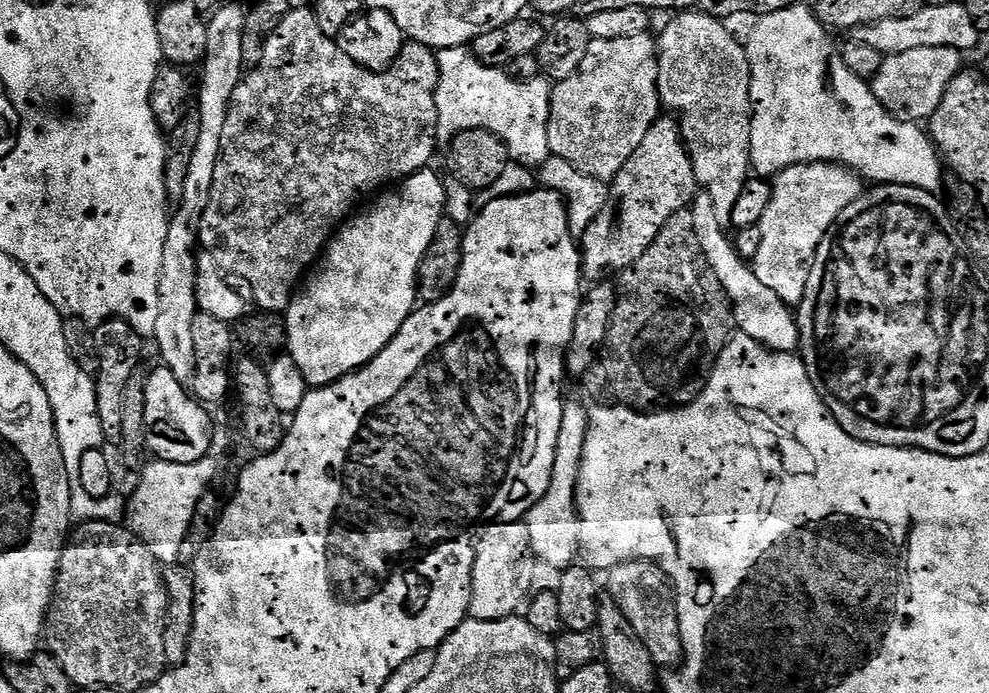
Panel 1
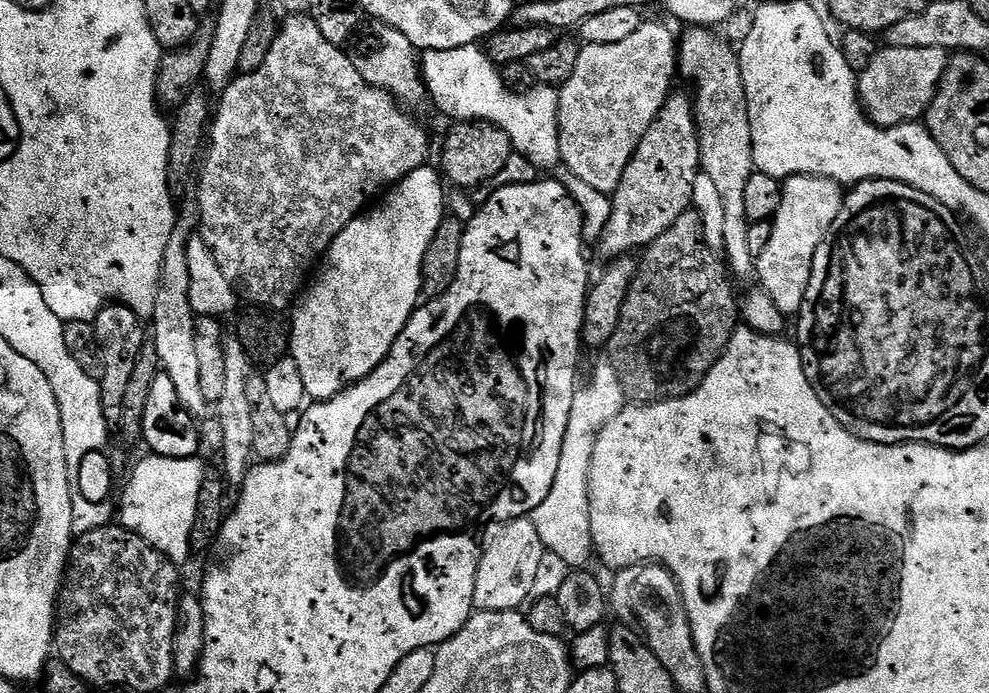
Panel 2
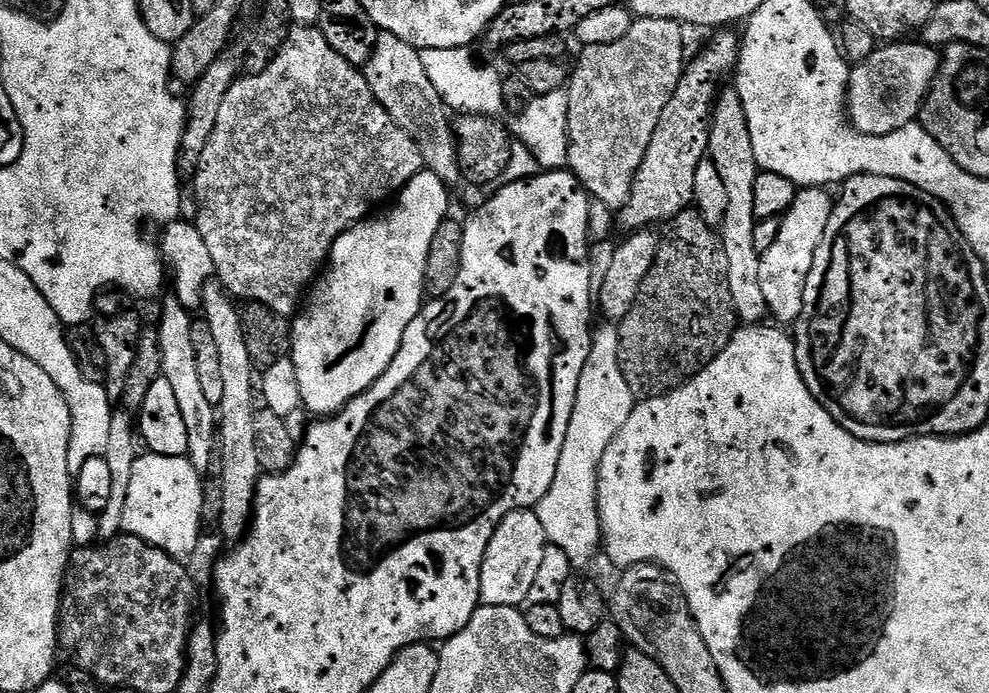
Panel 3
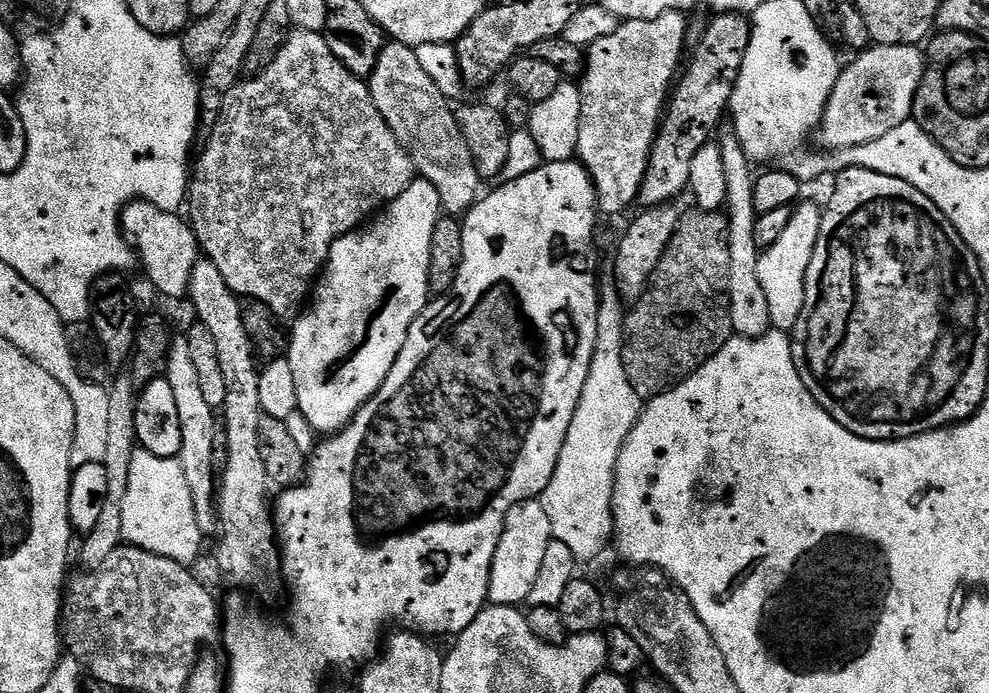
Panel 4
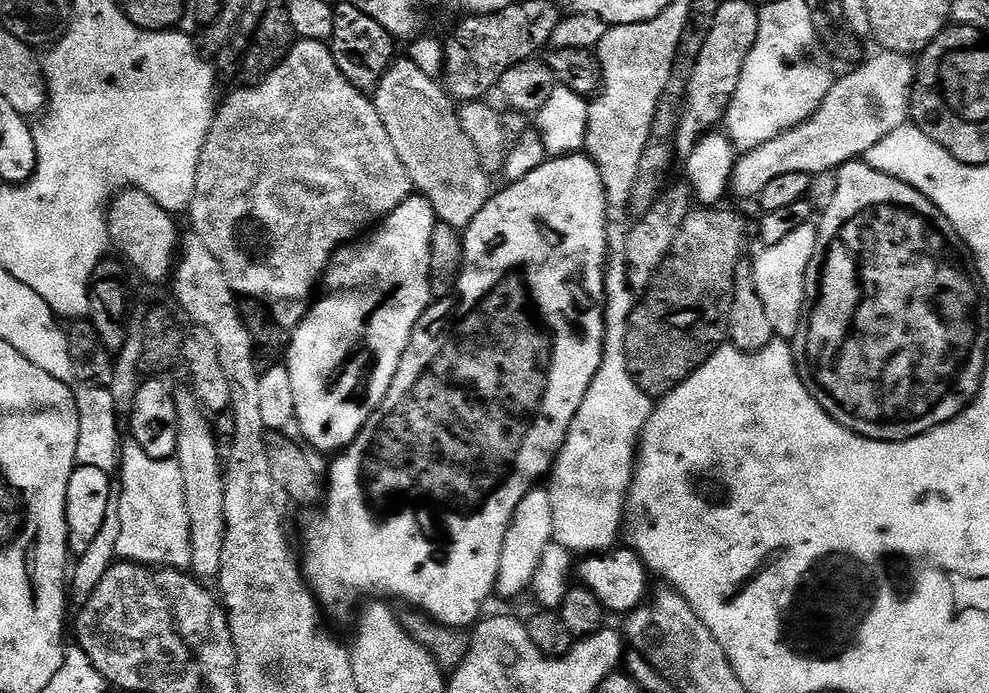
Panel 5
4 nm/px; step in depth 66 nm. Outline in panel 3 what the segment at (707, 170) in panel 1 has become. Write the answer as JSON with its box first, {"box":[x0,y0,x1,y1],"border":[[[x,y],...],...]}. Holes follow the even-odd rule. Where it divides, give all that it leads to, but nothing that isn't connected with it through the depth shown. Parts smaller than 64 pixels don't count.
{"box":[708,87,769,326],"border":[[[725,87],[716,97],[716,107],[712,110],[712,133],[708,139],[708,156],[714,162],[714,166],[718,166],[718,175],[722,177],[722,183],[726,185],[728,205],[718,231],[722,246],[726,250],[726,278],[730,278],[730,298],[734,298],[737,321],[744,326],[756,326],[763,321],[760,320],[763,316],[769,315],[768,300],[762,294],[762,282],[758,282],[762,254],[758,250],[754,250],[754,226],[757,222],[754,214],[754,182],[758,175],[758,169],[754,158],[754,146],[750,143],[750,130],[746,122],[746,114],[742,110],[742,98],[736,92],[735,87]]]}

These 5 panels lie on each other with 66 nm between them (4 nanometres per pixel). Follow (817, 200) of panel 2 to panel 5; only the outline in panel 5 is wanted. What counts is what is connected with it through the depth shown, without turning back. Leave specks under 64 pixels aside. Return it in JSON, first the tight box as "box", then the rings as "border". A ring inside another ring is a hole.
{"box":[750,222,817,342],"border":[[[812,222],[798,226],[792,234],[782,238],[782,242],[769,248],[761,247],[756,261],[750,264],[751,282],[756,287],[758,298],[762,298],[762,306],[766,306],[766,318],[770,318],[773,333],[779,339],[789,342],[796,339],[798,326],[802,322],[806,270],[810,266],[810,258],[814,258],[816,229],[817,225]]]}

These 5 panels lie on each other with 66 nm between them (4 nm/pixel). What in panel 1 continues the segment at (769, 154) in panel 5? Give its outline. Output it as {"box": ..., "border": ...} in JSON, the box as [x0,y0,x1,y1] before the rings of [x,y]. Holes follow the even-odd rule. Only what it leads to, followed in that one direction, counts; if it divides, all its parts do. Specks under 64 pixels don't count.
{"box":[872,46,962,122],"border":[[[925,46],[923,50],[906,50],[906,54],[885,56],[878,74],[872,77],[872,93],[897,120],[924,122],[938,110],[938,102],[955,76],[961,75],[962,54],[956,48]]]}

